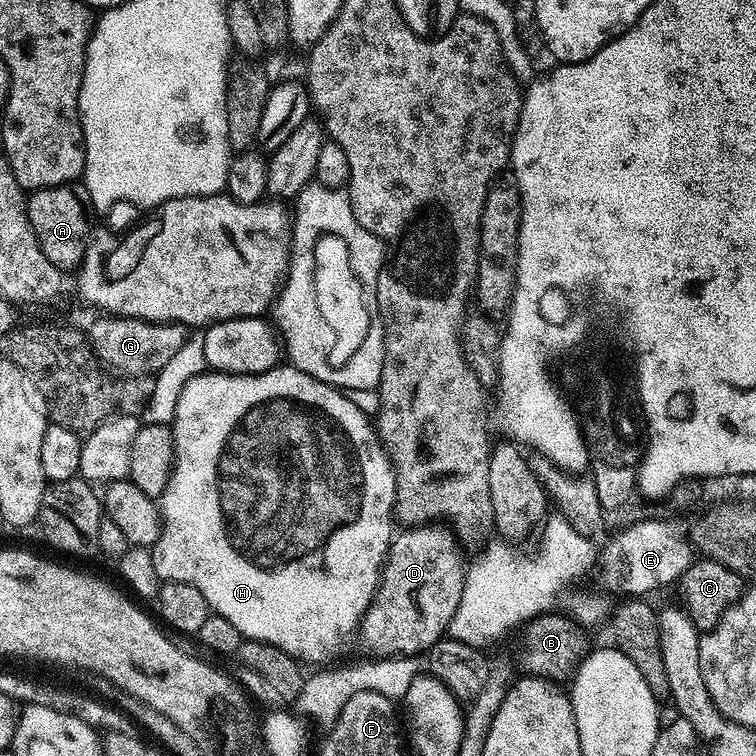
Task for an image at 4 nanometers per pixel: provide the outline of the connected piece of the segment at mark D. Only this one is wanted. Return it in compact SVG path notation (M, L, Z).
M429 522L408 526L400 531L393 535L392 544L387 548L388 558L384 561L380 584L358 629L359 635L364 635L365 642L376 648L377 657L419 657L427 653L447 633L462 599L466 558L464 560L464 552L460 549L461 541L451 527L440 522Z

